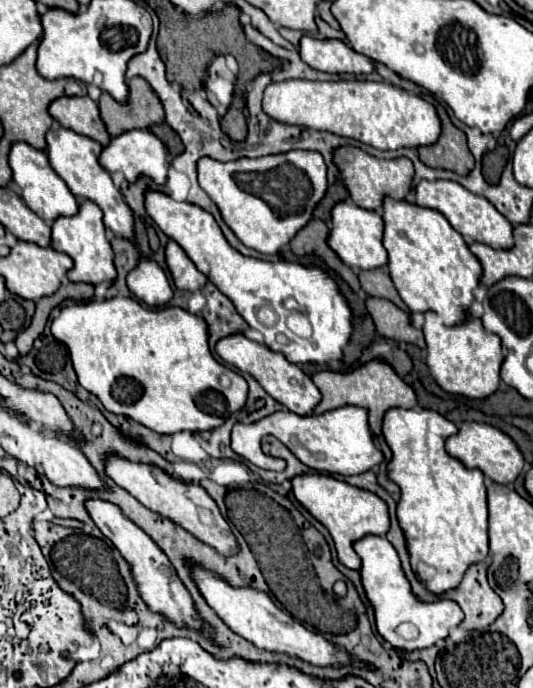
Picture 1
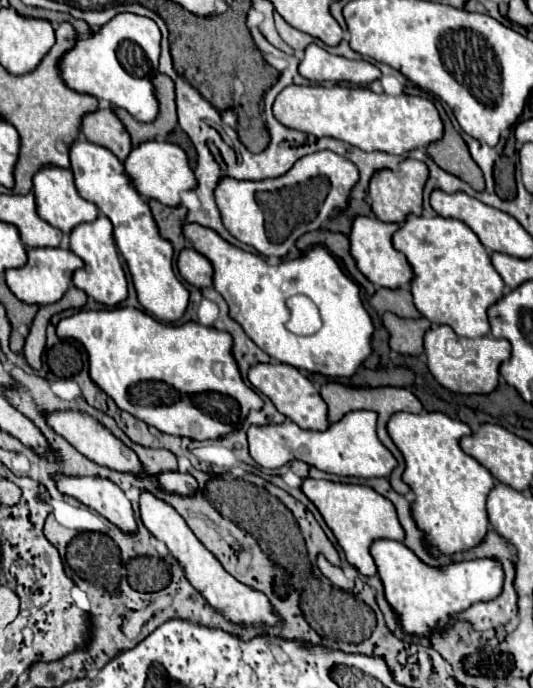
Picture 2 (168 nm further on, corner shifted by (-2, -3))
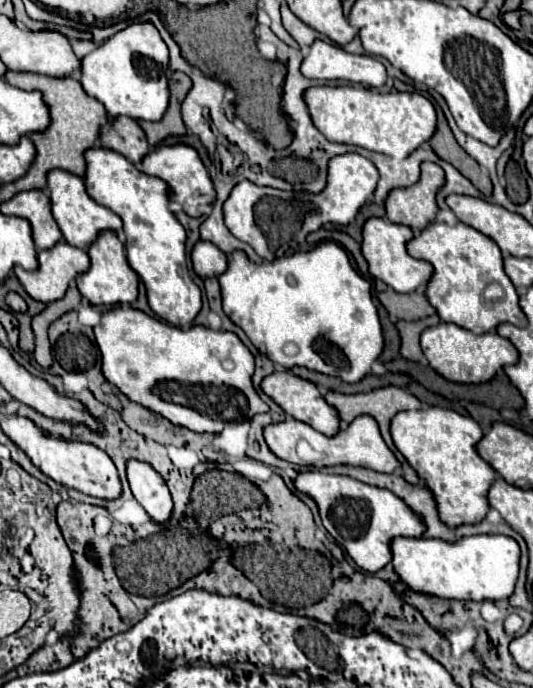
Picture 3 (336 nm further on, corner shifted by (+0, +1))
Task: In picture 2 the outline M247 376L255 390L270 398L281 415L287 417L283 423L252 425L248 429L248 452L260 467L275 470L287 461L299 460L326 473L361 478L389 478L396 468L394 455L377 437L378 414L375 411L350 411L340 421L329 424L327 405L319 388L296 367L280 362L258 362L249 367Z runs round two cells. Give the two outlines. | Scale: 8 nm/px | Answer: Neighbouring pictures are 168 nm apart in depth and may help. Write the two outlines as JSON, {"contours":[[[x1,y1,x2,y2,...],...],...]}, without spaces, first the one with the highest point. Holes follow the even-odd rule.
{"contours":[[[258,362,249,367,247,376,257,392,270,398,281,415,290,418,302,429,325,431,328,428,327,405,319,393,319,388,307,378,306,373,286,363]],[[350,411,340,421,329,424,325,431,302,429,290,418,263,427,252,425,246,433,248,452,256,464,271,470,284,466,287,461,299,460,340,477,389,478,397,461,377,437,377,417,375,411]]]}

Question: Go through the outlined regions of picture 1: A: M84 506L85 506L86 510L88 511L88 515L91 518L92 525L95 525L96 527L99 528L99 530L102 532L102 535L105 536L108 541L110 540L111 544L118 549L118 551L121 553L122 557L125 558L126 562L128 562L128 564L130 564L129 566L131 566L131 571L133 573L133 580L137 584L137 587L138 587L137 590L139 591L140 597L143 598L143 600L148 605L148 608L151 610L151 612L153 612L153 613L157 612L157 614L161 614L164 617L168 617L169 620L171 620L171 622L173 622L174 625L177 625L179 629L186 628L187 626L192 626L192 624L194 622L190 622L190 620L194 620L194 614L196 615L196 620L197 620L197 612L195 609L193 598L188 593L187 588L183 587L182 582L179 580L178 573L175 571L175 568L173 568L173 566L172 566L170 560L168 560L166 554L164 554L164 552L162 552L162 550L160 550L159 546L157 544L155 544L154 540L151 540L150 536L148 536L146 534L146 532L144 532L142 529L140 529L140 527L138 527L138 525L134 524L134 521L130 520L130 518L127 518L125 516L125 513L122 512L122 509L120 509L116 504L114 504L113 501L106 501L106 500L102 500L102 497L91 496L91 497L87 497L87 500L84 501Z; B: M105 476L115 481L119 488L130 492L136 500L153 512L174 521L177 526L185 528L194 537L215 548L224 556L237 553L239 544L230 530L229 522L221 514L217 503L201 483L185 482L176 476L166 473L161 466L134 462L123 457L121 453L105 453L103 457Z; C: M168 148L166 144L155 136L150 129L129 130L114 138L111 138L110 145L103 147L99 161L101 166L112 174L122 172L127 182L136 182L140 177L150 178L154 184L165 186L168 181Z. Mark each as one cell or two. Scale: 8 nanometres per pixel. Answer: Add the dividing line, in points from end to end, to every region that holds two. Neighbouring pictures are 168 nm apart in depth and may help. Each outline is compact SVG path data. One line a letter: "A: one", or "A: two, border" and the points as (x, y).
A: one
B: one
C: one

